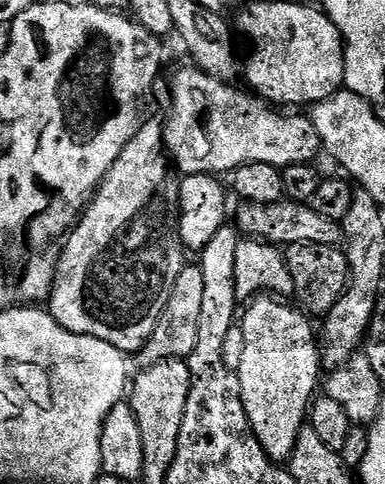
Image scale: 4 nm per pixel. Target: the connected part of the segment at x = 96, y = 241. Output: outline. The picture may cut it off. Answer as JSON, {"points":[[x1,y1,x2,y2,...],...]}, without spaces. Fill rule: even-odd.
{"points":[[142,121,141,125,137,127,133,139,123,148,123,152,115,160,115,164,92,195,91,201,84,207,83,213,85,215,82,216,81,223,66,240,61,258,59,254,56,259,53,272,53,291,50,292,47,299,47,309,62,328,67,332,75,332,83,336,91,336,95,340,103,340,107,344,119,348,121,353,126,356,136,356,143,348,143,344,147,344,147,340,151,340,151,332,155,332,155,324,159,324,159,316,171,296,171,288,175,288,175,280,179,280,179,272,187,264,187,258,185,258,187,251,181,242,178,230,178,217,181,209,180,186,178,175,171,169,171,162,167,157,165,131,162,123,160,121]]}

